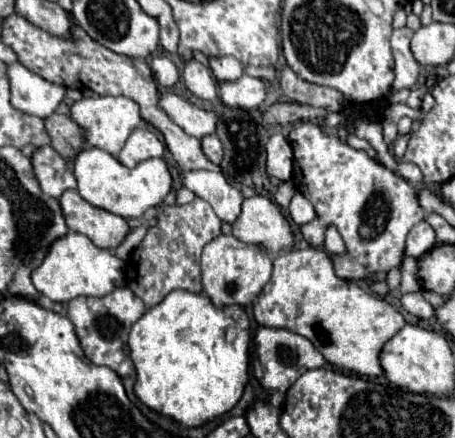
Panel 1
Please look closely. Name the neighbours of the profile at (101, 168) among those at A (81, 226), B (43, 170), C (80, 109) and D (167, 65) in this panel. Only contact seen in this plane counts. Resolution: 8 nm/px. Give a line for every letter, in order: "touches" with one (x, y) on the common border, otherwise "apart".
A: touches (98, 207)
B: touches (74, 176)
C: touches (102, 150)
D: apart

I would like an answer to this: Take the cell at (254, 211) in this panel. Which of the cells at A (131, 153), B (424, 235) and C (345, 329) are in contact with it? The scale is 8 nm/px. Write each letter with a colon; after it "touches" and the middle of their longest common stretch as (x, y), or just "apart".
A: apart
B: apart
C: touches (283, 250)

